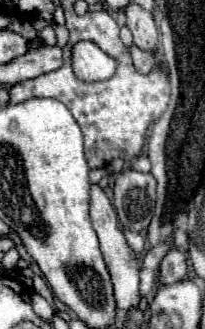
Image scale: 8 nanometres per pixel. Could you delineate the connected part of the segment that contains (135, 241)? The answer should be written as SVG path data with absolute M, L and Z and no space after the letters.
M123 229L123 235L125 235L125 239L127 239L129 247L133 249L135 257L141 261L141 255L143 255L143 235L133 233L133 231L129 231L129 229Z

